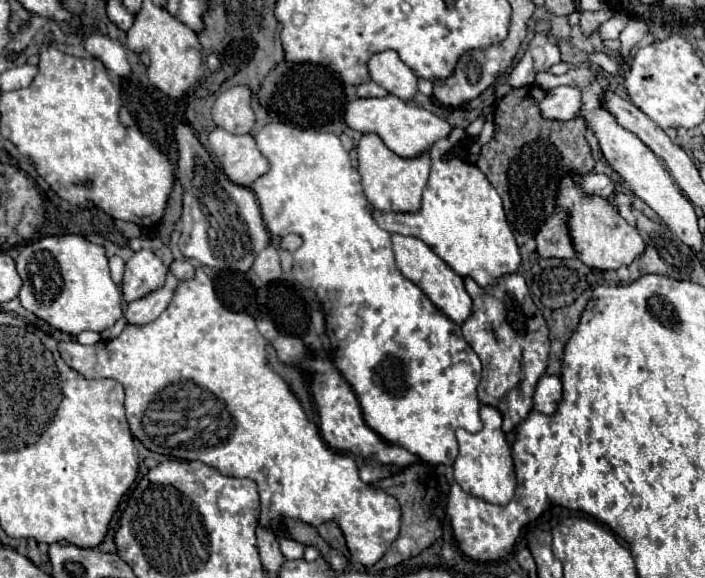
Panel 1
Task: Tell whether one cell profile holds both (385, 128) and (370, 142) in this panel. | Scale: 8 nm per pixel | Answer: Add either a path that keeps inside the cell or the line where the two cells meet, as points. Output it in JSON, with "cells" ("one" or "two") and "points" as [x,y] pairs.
{"cells":"two","points":[[359,135],[370,132],[377,133],[383,140],[383,143],[393,153],[397,153],[401,157],[417,157],[423,151],[430,150]]}

